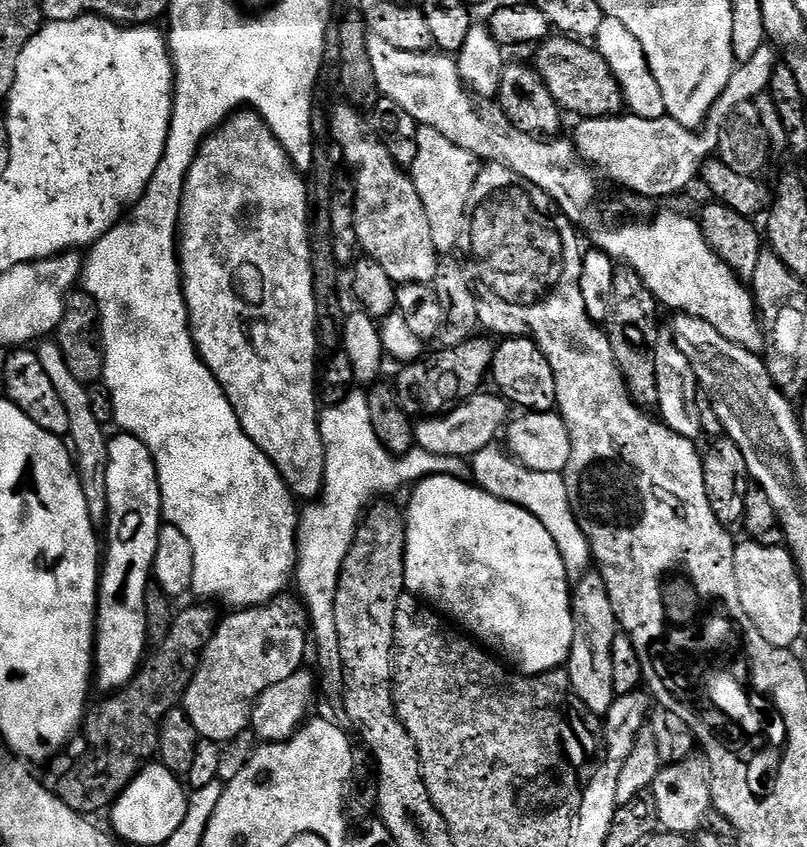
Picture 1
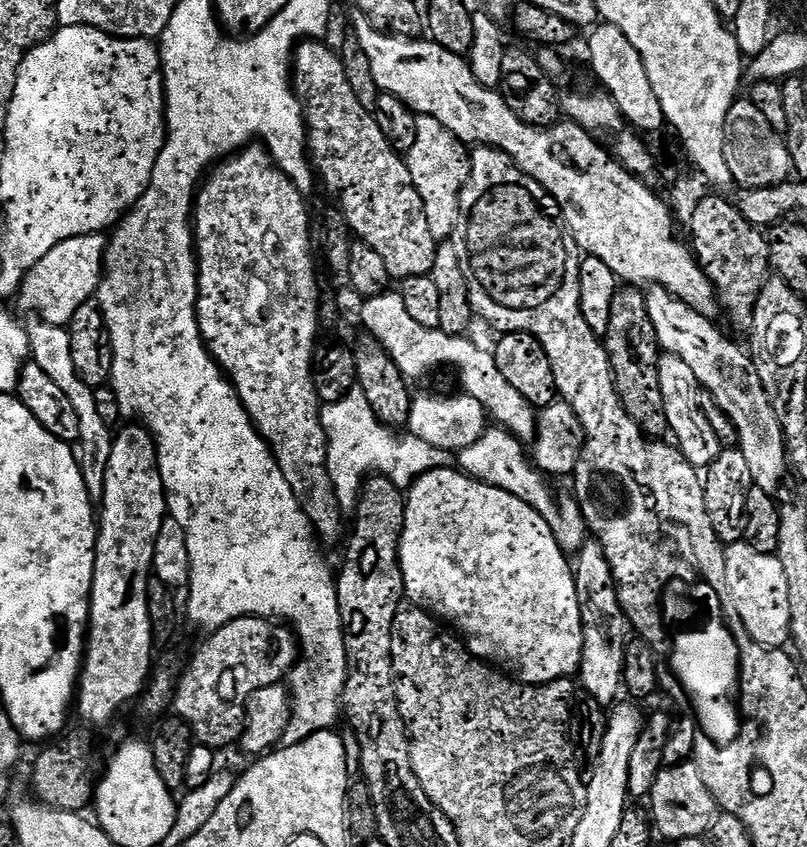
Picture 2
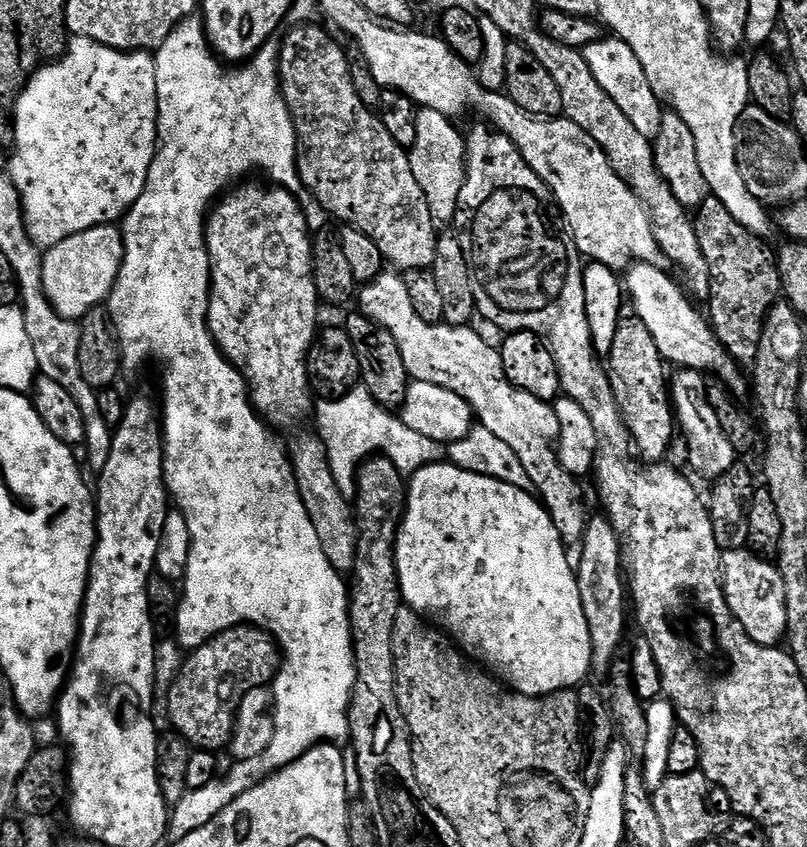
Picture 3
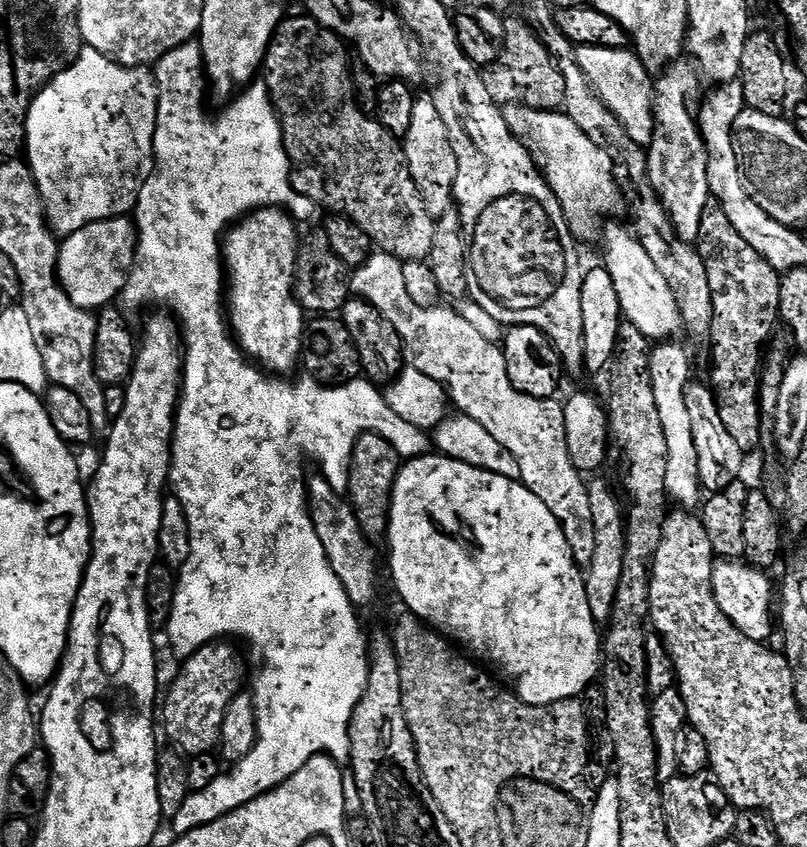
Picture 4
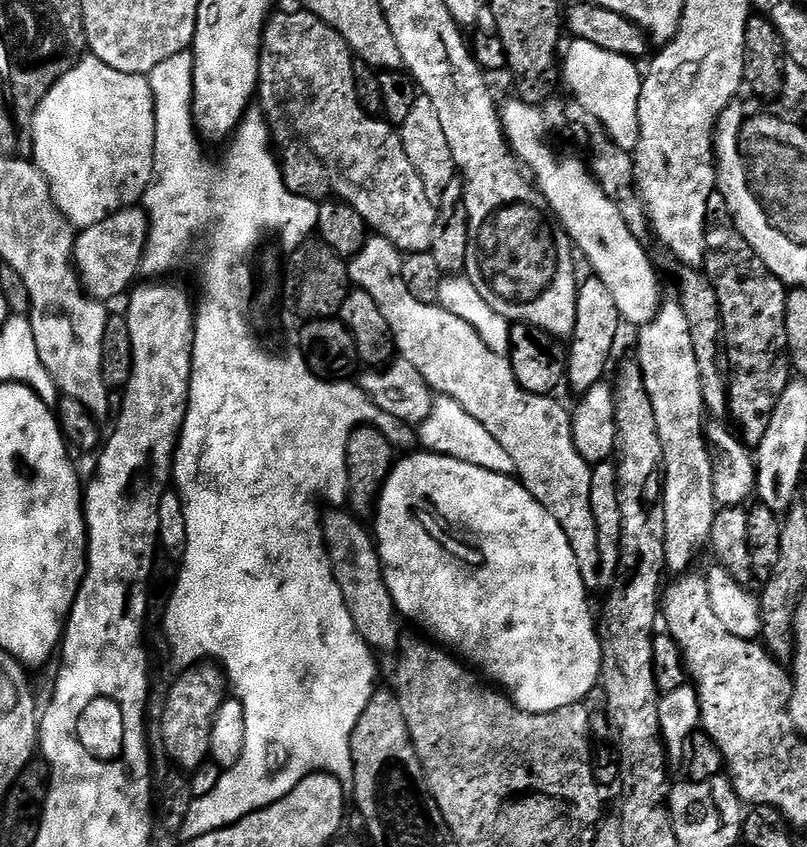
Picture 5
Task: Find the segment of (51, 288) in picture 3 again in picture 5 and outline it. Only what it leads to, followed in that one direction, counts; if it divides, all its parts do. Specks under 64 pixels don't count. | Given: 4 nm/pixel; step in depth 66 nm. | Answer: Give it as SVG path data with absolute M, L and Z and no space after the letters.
M140 206L123 208L102 222L83 229L76 238L74 263L85 292L101 302L109 302L115 296L123 297L137 279L147 241L148 213Z

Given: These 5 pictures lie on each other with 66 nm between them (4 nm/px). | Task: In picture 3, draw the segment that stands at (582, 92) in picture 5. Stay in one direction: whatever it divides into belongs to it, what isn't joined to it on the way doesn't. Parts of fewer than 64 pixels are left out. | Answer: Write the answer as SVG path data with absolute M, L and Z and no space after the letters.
M601 38L598 42L587 44L582 51L598 86L602 86L602 90L606 90L606 94L618 104L618 110L622 110L622 114L634 122L634 130L643 136L655 138L660 129L662 101L650 86L646 70L642 70L642 62L634 58L634 50L630 50L630 46L619 38Z

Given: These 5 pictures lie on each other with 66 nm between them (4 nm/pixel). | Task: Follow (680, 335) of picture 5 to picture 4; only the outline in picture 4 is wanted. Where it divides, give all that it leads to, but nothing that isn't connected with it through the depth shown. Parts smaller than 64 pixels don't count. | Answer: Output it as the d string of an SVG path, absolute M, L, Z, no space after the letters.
M660 342L653 347L650 358L650 382L654 386L654 402L658 402L658 414L662 418L662 430L666 430L666 492L677 500L679 507L692 510L701 503L702 489L698 474L698 450L694 450L694 430L690 430L690 410L686 410L686 390L692 376L692 360L688 352L676 342Z

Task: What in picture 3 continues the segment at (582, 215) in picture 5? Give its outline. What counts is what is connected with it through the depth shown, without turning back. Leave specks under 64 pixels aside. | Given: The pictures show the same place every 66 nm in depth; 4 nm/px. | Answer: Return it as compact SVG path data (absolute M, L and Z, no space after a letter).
M636 262L626 272L626 292L630 297L631 307L635 308L636 316L646 324L646 330L650 330L654 346L658 346L661 357L669 365L672 363L680 368L694 368L705 374L713 372L729 384L729 389L738 387L741 369L737 362L720 344L711 323L703 315L700 317L696 313L697 305L690 299L689 293L677 281L676 285L664 270L655 264Z

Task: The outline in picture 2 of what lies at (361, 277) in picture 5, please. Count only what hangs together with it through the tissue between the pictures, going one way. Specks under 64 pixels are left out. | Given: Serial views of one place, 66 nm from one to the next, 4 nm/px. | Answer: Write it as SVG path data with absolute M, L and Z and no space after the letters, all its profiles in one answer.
M389 290L380 296L370 296L363 301L360 308L360 320L364 323L363 331L373 336L387 350L390 358L402 370L402 374L412 382L435 368L457 368L460 371L460 384L467 395L478 398L488 411L489 417L505 432L511 432L517 440L528 442L536 435L537 409L533 408L498 370L495 355L484 348L479 348L467 335L451 336L439 328L427 328L410 318L406 302L399 291Z

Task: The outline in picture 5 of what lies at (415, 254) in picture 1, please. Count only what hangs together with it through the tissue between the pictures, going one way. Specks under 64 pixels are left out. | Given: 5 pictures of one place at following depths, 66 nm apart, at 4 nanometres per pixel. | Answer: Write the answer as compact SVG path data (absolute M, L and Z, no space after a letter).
M307 10L295 11L280 13L277 11L275 14L269 15L268 23L264 26L264 41L260 44L258 108L268 120L268 129L272 132L274 151L282 161L284 185L294 194L310 196L317 202L323 202L329 198L344 200L350 206L354 206L354 210L358 210L358 214L375 235L386 238L395 248L400 249L401 253L429 251L437 205L430 198L426 198L426 186L422 186L422 178L418 178L418 174L402 146L399 131L389 124L387 120L370 116L362 110L362 106L358 102L356 87L354 86L354 70L352 69L354 53L345 40L330 25L319 20L313 12Z

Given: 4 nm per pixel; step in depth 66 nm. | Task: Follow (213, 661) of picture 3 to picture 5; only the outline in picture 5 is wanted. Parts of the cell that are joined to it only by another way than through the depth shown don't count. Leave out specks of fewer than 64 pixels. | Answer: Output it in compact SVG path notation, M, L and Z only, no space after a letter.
M204 662L179 673L180 677L172 684L168 697L164 700L164 713L160 716L160 736L164 739L164 748L180 770L191 770L205 763L210 756L210 730L222 702L226 699L226 677L219 667L212 662Z

